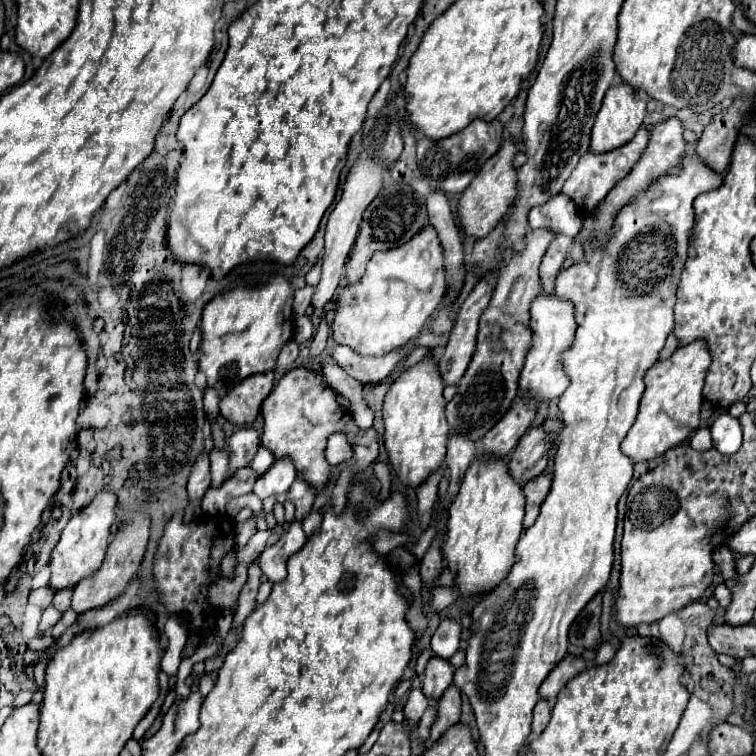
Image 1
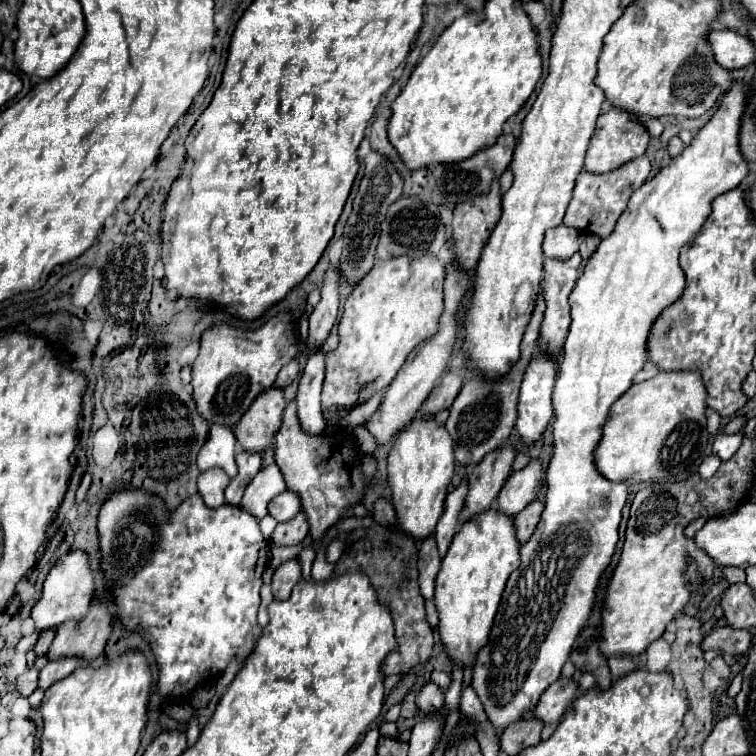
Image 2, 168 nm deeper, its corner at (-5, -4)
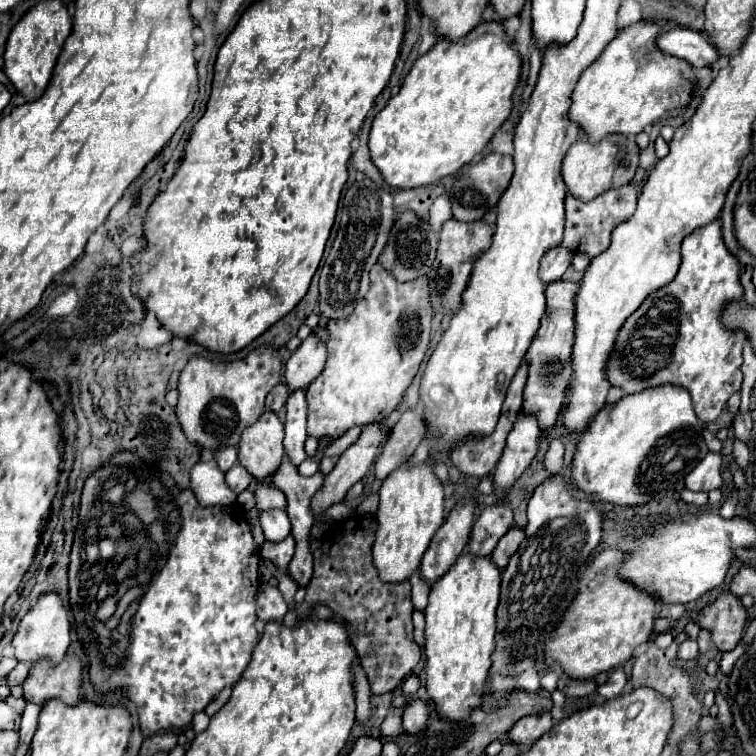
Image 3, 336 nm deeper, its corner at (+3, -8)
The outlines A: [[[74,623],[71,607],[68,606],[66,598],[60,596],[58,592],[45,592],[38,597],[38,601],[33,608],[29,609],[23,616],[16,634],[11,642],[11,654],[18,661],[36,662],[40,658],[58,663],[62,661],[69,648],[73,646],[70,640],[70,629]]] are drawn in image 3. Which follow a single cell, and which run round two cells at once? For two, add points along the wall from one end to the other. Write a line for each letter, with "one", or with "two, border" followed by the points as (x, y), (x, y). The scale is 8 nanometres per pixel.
A: one

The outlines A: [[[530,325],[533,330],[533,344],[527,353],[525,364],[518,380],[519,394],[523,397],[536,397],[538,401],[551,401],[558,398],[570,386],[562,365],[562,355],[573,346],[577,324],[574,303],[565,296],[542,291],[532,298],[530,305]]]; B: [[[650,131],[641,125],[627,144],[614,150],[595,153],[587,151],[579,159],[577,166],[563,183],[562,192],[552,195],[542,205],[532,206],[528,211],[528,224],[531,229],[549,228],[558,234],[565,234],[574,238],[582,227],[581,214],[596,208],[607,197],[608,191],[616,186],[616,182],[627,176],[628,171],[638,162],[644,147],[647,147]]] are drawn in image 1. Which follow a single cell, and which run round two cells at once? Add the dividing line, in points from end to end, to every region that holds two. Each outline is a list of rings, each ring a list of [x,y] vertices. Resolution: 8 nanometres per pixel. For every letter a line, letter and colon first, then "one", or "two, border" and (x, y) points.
A: one
B: two, border (562, 192), (570, 197), (581, 213)

